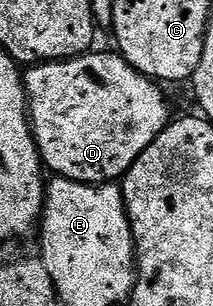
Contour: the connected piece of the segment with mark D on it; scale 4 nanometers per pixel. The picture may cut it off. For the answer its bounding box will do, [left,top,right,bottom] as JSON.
[24,50,172,184]

